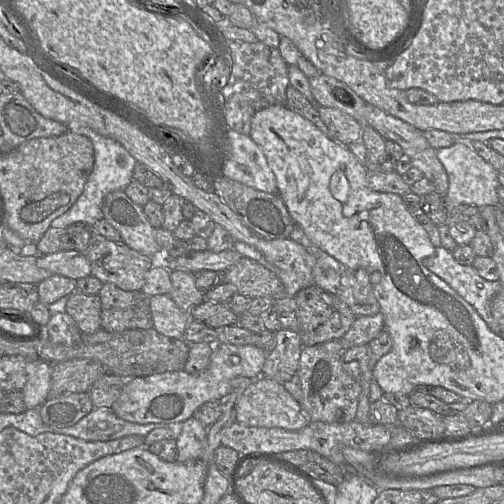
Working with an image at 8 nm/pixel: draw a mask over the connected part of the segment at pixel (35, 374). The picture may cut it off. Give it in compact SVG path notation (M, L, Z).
M27 361L27 382L21 390L26 409L39 408L48 399L51 365L45 361Z

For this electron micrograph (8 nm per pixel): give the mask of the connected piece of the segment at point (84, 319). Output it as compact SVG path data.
M75 291L67 298L65 312L82 334L92 334L101 329L101 302L98 295Z

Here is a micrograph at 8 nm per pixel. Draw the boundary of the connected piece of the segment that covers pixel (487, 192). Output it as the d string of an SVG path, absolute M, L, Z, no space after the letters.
M458 137L458 141L453 145L436 149L436 156L444 167L449 179L448 191L444 196L445 203L446 205L469 204L476 207L498 205L497 189L500 185L498 181L498 171L479 156L474 149L468 145L468 141L471 140Z

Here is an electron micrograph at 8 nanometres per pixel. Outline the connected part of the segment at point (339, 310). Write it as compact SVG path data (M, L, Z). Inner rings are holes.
M316 285L300 290L295 300L303 346L342 339L357 318L340 298Z

